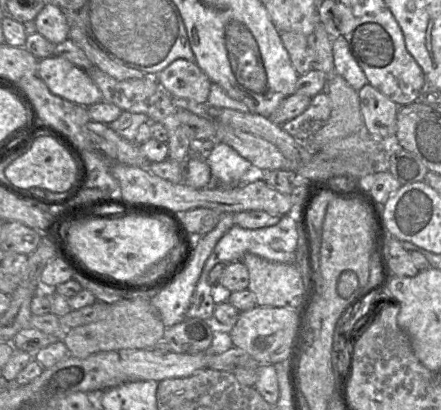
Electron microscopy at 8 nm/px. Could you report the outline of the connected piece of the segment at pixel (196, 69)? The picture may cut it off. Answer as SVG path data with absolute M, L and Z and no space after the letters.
M176 59L156 78L176 100L208 102L212 82L195 61Z

